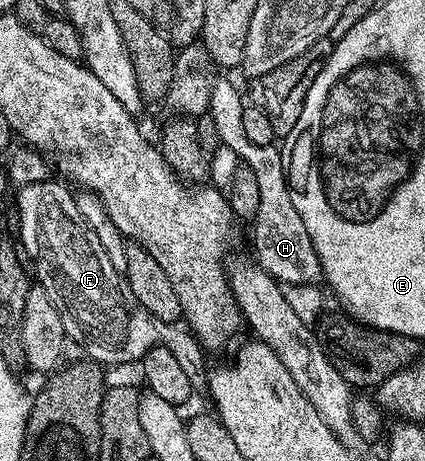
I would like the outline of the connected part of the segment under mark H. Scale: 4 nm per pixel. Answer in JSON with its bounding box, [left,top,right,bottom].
[208,80,323,286]

